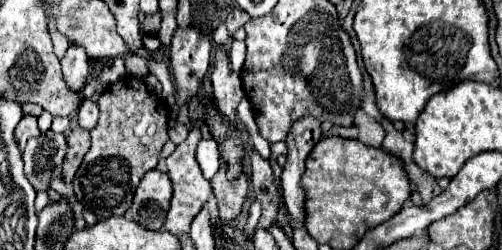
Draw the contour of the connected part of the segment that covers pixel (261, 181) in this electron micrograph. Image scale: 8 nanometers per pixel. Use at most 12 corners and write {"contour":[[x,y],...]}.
{"contour":[[252,154],[252,188],[262,202],[258,226],[272,226],[282,188],[268,160]]}

